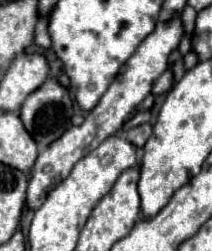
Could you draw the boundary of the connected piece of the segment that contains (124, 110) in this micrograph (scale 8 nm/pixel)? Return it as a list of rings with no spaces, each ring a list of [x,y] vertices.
[[[173,16],[167,22],[157,22],[155,30],[137,46],[135,54],[123,64],[123,68],[119,70],[119,74],[115,76],[113,84],[103,94],[99,104],[87,114],[85,122],[81,126],[69,128],[61,138],[57,138],[47,150],[43,150],[39,154],[39,158],[37,158],[35,166],[33,166],[33,172],[31,172],[29,188],[27,188],[27,204],[29,204],[29,208],[39,208],[43,204],[43,198],[47,198],[47,194],[63,178],[67,178],[67,174],[71,172],[71,166],[75,166],[75,162],[79,162],[79,158],[83,158],[85,154],[95,150],[95,146],[99,146],[105,138],[109,138],[109,136],[113,136],[113,134],[117,134],[121,130],[121,126],[125,124],[127,116],[151,92],[153,80],[157,80],[167,70],[167,58],[179,46],[181,36],[183,36],[183,24],[181,24],[179,16]]]

